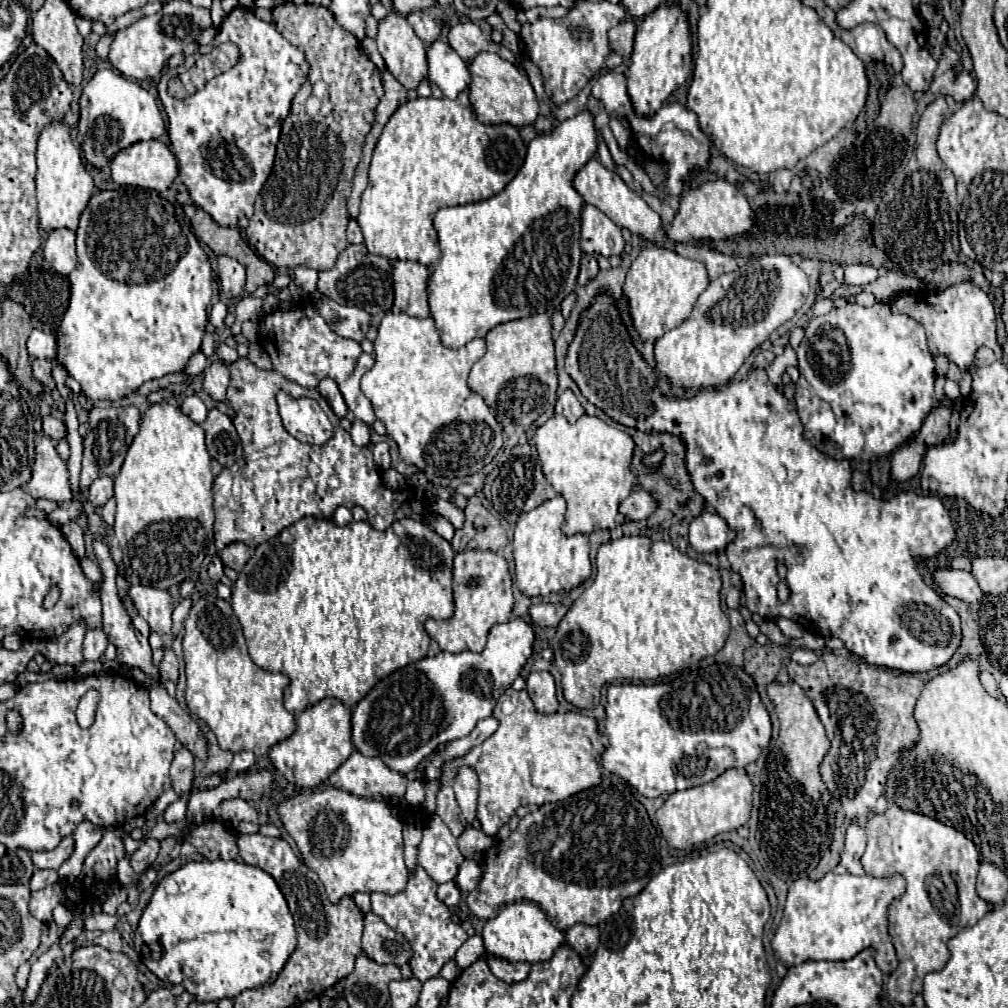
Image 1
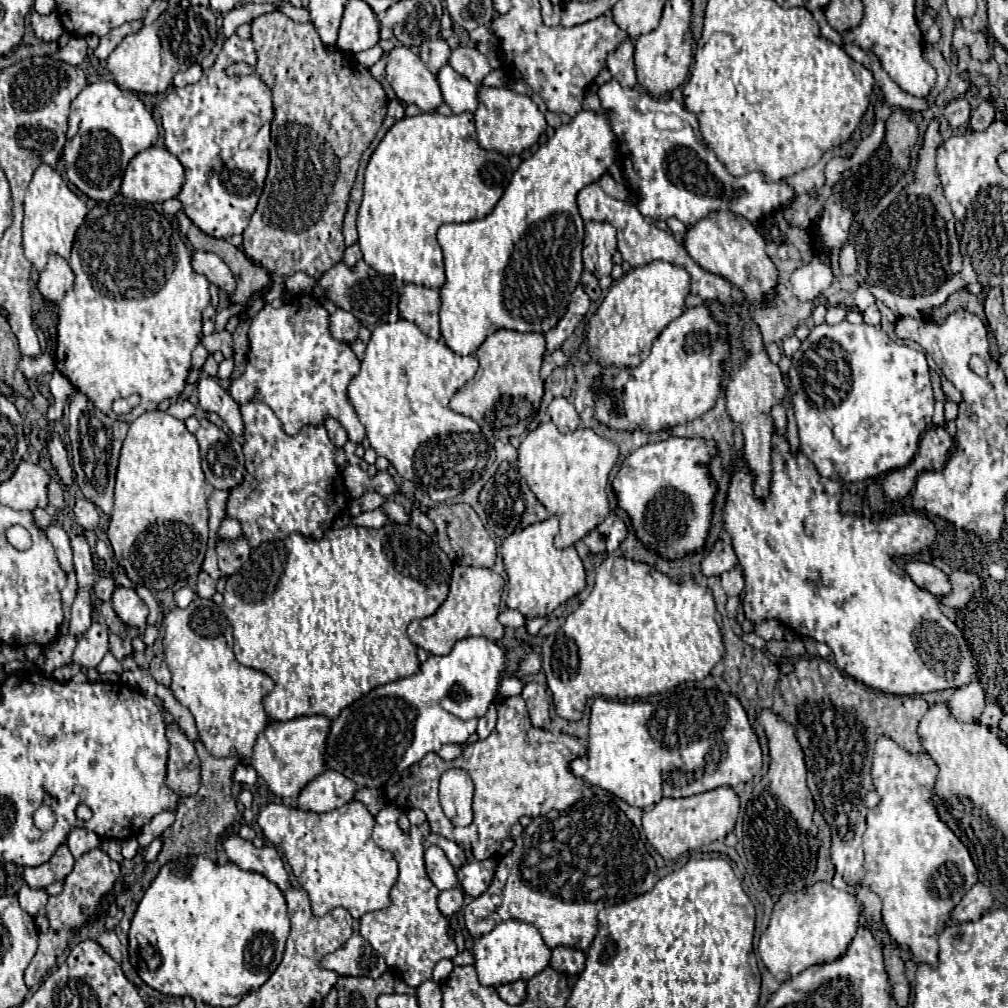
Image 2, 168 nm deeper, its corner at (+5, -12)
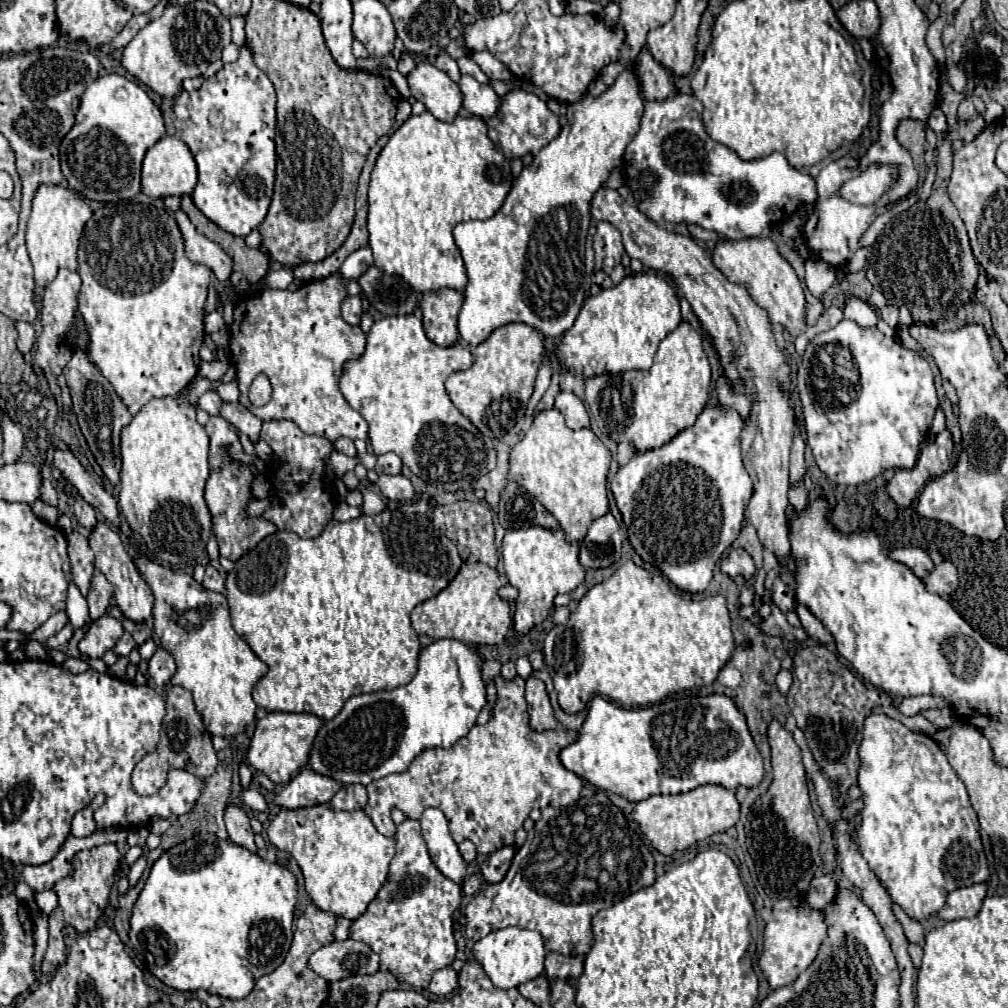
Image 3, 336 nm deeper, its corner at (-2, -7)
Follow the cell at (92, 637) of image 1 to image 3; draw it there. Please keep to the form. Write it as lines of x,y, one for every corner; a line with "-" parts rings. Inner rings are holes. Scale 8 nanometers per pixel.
103,615
97,621
93,621
89,631
85,633
83,641
79,643
79,651
87,657
103,657
109,649
115,647
121,635
123,635
121,621

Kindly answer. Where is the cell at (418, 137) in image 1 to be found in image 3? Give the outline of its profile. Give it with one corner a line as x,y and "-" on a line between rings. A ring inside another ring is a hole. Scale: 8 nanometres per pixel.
429,111
411,115
389,137
371,171
367,227
375,265
383,269
383,273
401,275
419,293
437,291
443,287
463,289
467,275
451,231
461,221
493,217
503,205
511,185
511,163
487,137
487,127
481,117
455,117
455,121
445,123
435,119

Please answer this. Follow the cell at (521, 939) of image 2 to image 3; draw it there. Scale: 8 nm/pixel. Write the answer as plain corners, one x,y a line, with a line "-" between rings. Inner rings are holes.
521,927
497,929
497,931
491,931
487,937
479,939
475,943
473,951
475,951
475,959
483,965
491,983
499,989
511,989
525,981
531,981
531,979
539,977
545,969
543,961
545,961
547,951
543,945
543,937
537,931
529,931
529,929
521,929

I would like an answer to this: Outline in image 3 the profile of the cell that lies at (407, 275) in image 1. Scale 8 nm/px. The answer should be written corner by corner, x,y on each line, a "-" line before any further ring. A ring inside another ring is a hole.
439,289
419,295
423,327
431,341
441,347
457,341
457,315
463,305
463,295
455,289

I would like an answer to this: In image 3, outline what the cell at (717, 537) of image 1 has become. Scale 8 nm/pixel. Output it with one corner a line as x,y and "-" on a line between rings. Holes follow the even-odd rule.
731,549
727,555
723,555
719,569
721,569
721,573
725,573
729,577
743,575
745,579
749,579
755,573
753,559
745,549

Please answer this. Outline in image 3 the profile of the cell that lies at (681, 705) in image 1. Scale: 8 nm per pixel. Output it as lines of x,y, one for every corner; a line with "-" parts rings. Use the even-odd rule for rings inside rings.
717,693
705,697
671,697
645,709
625,709
597,695
591,701
579,739
561,751
561,763
591,785
617,793
633,803
661,793
685,793
707,783
723,785
727,789
739,785
755,787
765,775
763,757
749,733
745,715
731,697

